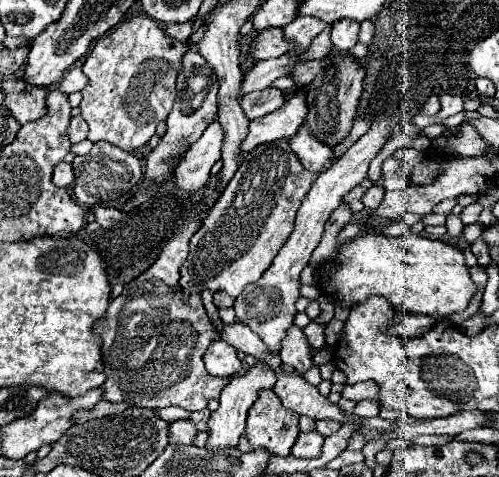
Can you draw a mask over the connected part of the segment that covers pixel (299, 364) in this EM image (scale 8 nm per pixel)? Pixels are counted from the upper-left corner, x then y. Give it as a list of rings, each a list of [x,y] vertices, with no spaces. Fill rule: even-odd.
[[[295,324],[289,328],[289,332],[285,334],[285,338],[281,340],[279,356],[281,356],[283,364],[293,366],[299,376],[303,376],[303,372],[313,364],[311,354],[309,354],[307,338],[305,338],[303,330],[297,328]]]

